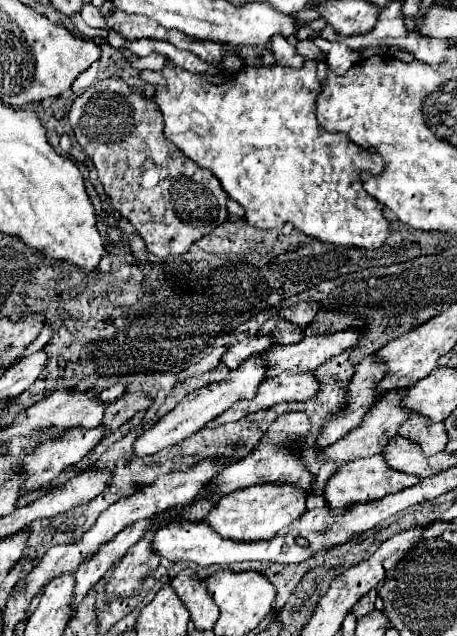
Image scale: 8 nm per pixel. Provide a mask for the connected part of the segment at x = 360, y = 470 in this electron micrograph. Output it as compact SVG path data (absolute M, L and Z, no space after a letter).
M373 455L373 457L367 457L367 459L357 459L357 461L343 463L335 471L335 475L329 479L327 487L323 489L323 495L327 499L327 505L333 511L341 511L351 503L369 503L369 501L381 499L389 493L397 493L397 491L401 491L401 489L405 489L405 487L409 487L417 481L421 481L417 475L405 475L401 471L393 471L387 465L383 455Z

